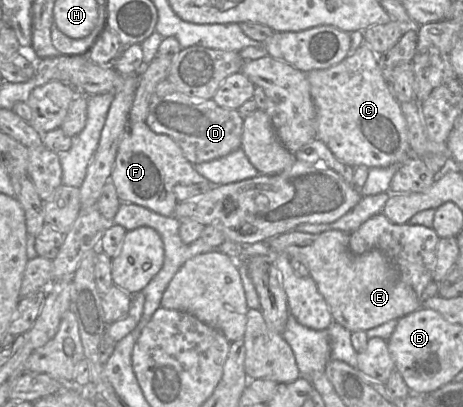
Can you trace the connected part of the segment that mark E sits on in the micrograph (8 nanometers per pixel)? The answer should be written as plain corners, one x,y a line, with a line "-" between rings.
292,230
265,241
274,253
298,257
307,266
333,321
349,332
367,331
390,320
399,320
422,306
422,297
401,280
398,269
382,251
353,254
349,249
349,233
330,230
310,234

